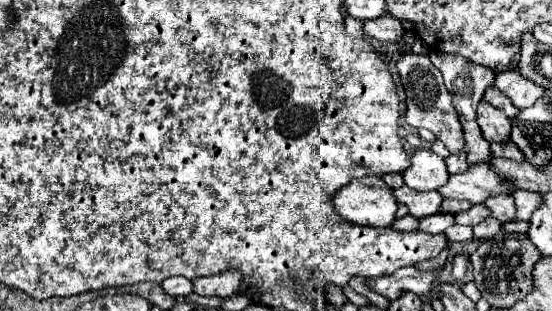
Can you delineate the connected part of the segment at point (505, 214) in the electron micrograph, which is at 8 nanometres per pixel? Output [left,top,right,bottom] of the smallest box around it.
[483,196,515,224]

